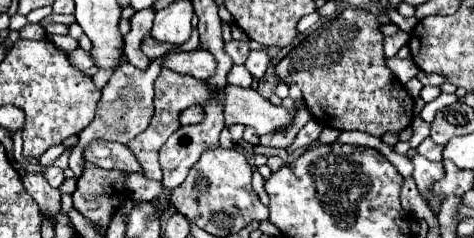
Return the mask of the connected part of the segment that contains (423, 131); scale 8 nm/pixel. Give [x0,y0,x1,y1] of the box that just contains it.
[409,114,431,149]

